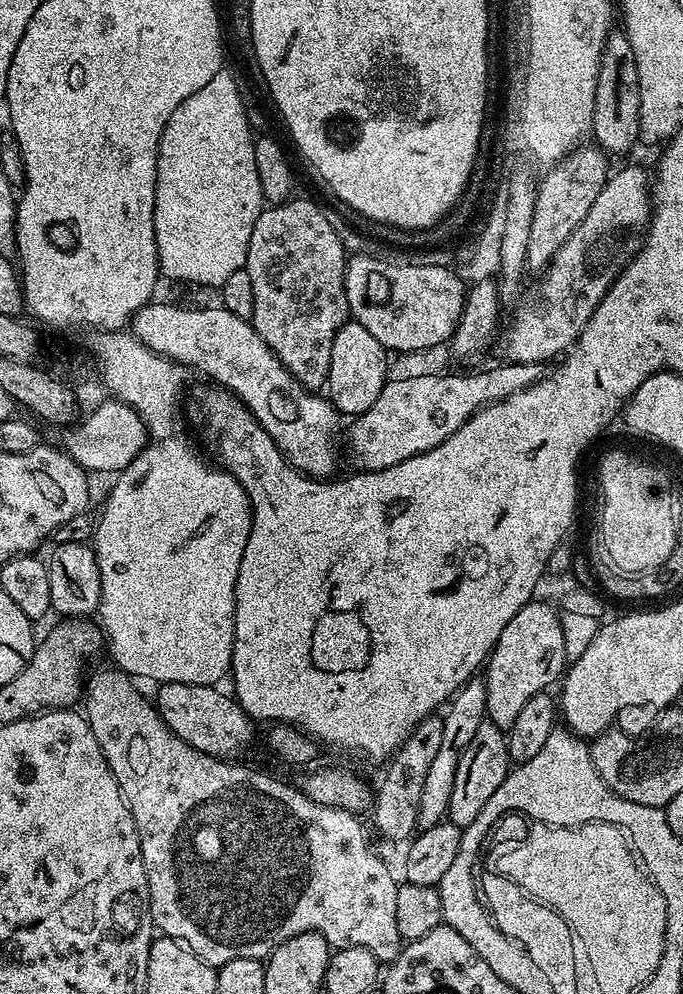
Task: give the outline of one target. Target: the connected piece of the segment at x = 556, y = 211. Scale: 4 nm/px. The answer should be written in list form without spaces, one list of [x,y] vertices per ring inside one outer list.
[[[584,142],[549,167],[552,169],[545,174],[544,181],[539,181],[536,190],[533,222],[530,224],[530,240],[527,243],[525,258],[529,269],[547,268],[560,247],[570,238],[570,234],[574,234],[574,230],[586,218],[586,214],[590,214],[594,198],[598,198],[602,186],[608,181],[608,161],[609,157],[603,148],[592,142]]]

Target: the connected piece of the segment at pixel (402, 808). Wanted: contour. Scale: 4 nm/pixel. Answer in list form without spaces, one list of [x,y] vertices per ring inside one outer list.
[[[439,715],[427,716],[422,722],[418,722],[418,726],[414,726],[414,730],[404,739],[400,749],[392,753],[387,761],[389,764],[388,769],[384,772],[384,781],[381,782],[380,789],[377,787],[374,792],[374,807],[371,809],[370,817],[372,816],[373,822],[376,823],[377,830],[388,840],[405,839],[404,841],[407,841],[417,831],[418,798],[422,798],[422,785],[426,783],[426,773],[429,772],[434,757],[438,755],[438,746],[442,742],[443,725],[443,719]]]

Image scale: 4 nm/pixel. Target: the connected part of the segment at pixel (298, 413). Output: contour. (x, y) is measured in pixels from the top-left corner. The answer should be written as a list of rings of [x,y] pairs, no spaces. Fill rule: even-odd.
[[[149,302],[143,304],[132,316],[130,331],[133,336],[138,337],[143,344],[150,350],[170,358],[175,364],[182,364],[189,369],[197,368],[204,376],[209,376],[209,381],[223,386],[232,392],[244,403],[245,406],[254,414],[254,418],[274,438],[278,450],[282,453],[285,460],[296,469],[303,472],[306,476],[313,478],[328,478],[333,475],[336,468],[336,443],[341,443],[342,428],[340,432],[340,421],[342,416],[337,412],[335,406],[323,395],[317,394],[313,389],[299,384],[282,366],[282,362],[258,338],[258,334],[252,328],[251,323],[236,315],[230,314],[222,306],[216,308],[179,308],[176,304],[156,304]]]

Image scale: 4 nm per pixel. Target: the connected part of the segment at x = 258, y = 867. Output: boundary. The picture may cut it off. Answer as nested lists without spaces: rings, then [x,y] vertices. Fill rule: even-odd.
[[[115,666],[100,668],[89,675],[86,687],[82,692],[82,715],[87,720],[90,730],[94,730],[94,738],[98,738],[98,746],[102,746],[102,754],[118,782],[118,790],[128,803],[130,814],[134,818],[134,826],[138,830],[142,862],[146,866],[146,882],[150,890],[150,914],[157,933],[179,940],[185,948],[189,948],[199,960],[219,969],[226,962],[234,962],[234,958],[254,958],[263,961],[282,942],[294,938],[303,932],[317,932],[326,938],[333,949],[346,946],[362,946],[370,950],[381,962],[391,962],[400,953],[402,941],[398,934],[398,880],[392,877],[384,860],[368,845],[368,836],[353,813],[341,808],[331,808],[319,804],[309,798],[299,787],[291,788],[264,772],[255,772],[240,762],[229,762],[218,756],[207,756],[194,746],[182,742],[164,724],[164,719],[156,713],[156,705],[136,689],[137,681],[127,672]]]

